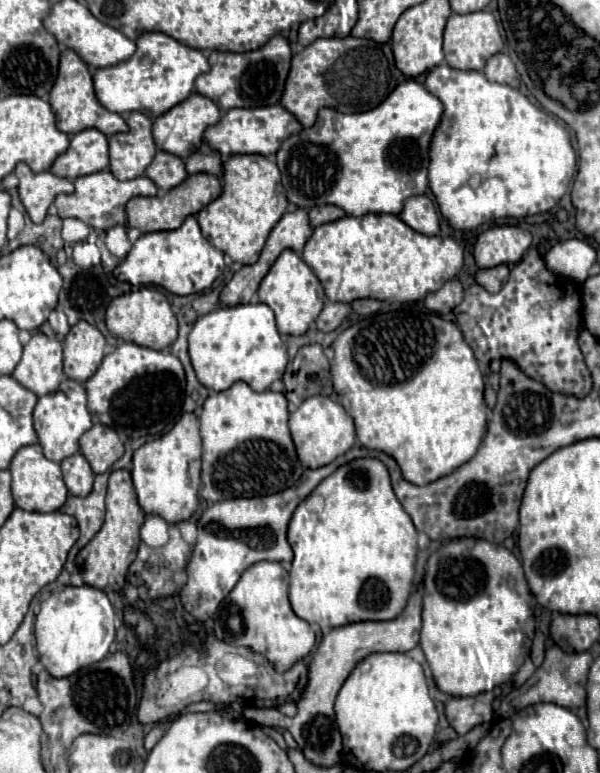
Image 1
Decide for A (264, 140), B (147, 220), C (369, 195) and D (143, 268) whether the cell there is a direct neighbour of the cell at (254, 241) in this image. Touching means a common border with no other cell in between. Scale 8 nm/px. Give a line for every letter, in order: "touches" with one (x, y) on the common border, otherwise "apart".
A: touches (250, 153)
B: touches (213, 199)
C: touches (281, 181)
D: touches (207, 239)

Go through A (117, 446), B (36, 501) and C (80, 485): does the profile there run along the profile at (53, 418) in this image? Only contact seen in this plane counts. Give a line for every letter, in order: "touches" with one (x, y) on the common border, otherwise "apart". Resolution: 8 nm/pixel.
A: touches (83, 433)
B: touches (45, 455)
C: touches (70, 455)

